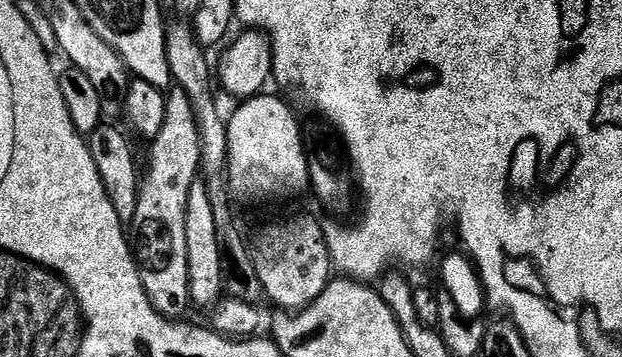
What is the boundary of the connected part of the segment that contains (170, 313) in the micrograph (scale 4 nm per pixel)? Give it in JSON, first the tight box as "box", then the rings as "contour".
{"box":[130,92,201,320],"contour":[[[179,92],[172,93],[167,95],[163,103],[158,136],[151,139],[148,167],[143,167],[142,170],[138,204],[130,223],[130,245],[134,251],[136,271],[150,304],[164,318],[180,320],[190,310],[186,260],[186,196],[190,184],[201,173],[200,133],[196,127],[194,108],[188,97]]]}

